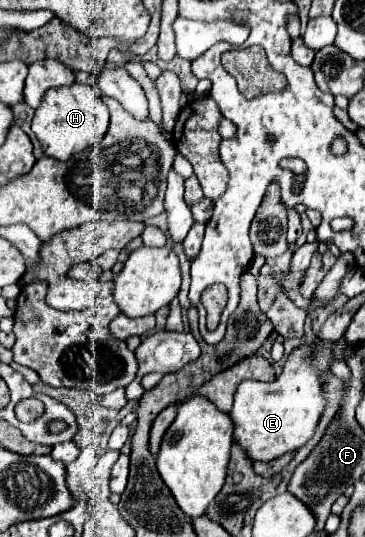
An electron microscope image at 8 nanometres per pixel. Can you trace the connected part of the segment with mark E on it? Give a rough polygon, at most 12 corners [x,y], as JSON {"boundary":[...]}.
{"boundary":[[304,344],[278,380],[240,382],[234,444],[272,462],[312,438],[332,344]]}

